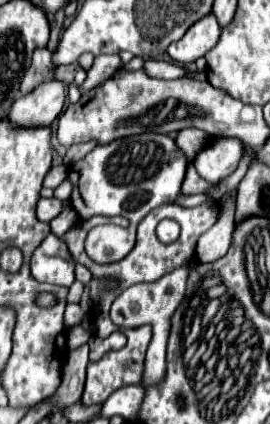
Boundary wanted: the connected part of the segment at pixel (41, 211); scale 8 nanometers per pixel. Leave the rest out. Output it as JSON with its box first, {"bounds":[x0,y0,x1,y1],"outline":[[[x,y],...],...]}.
{"bounds":[36,197,68,223],"outline":[[[52,197],[52,199],[42,199],[42,201],[38,203],[38,207],[36,207],[36,215],[38,215],[40,221],[50,223],[54,217],[58,217],[58,215],[64,211],[64,207],[68,207],[68,201],[60,201],[60,199],[56,199],[56,197]]]}

